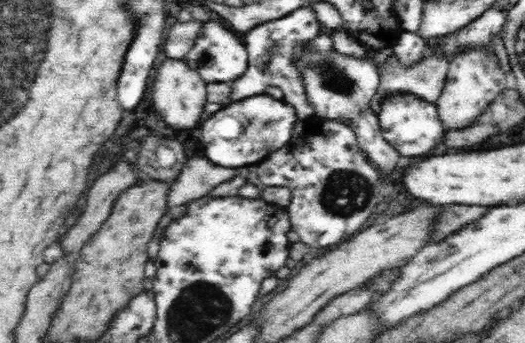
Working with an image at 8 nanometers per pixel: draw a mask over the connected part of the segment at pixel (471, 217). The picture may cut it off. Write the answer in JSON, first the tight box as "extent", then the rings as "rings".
{"extent":[430,205,497,242],"rings":[[[453,205],[448,208],[444,212],[443,218],[436,224],[436,230],[433,231],[433,235],[430,236],[430,241],[434,242],[437,238],[445,237],[448,233],[453,233],[457,229],[461,229],[463,225],[467,225],[476,219],[479,219],[490,207],[497,207],[497,206],[486,206],[486,207],[479,207],[476,205]]]}

